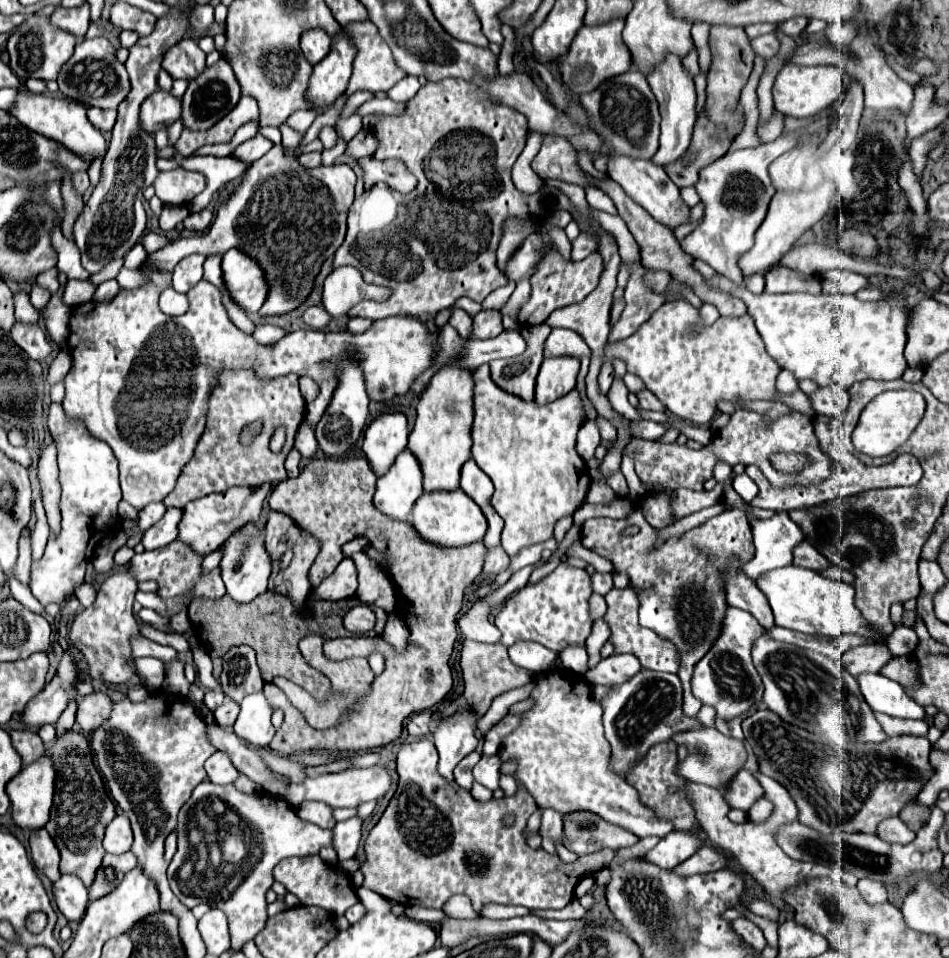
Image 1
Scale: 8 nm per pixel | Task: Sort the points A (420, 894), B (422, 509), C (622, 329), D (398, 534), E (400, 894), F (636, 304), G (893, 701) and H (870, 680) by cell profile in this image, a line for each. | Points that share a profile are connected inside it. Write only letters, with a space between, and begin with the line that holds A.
A E
B
C F
D
G H

